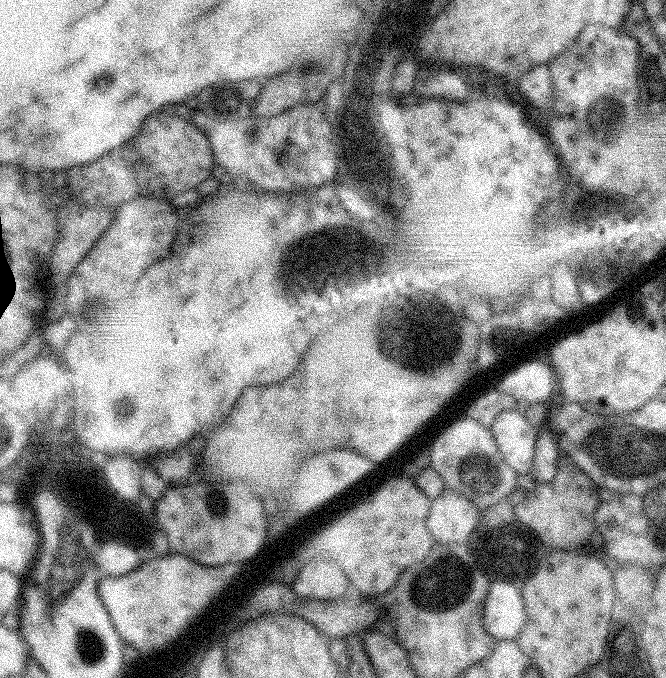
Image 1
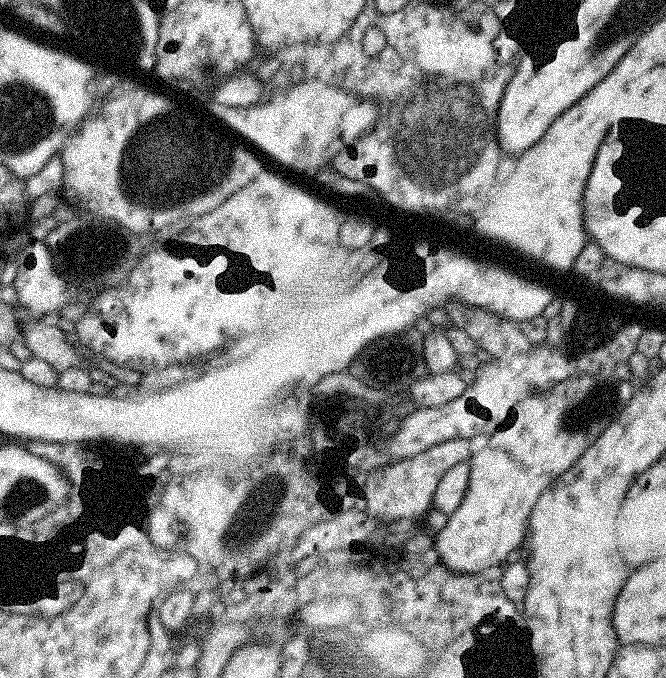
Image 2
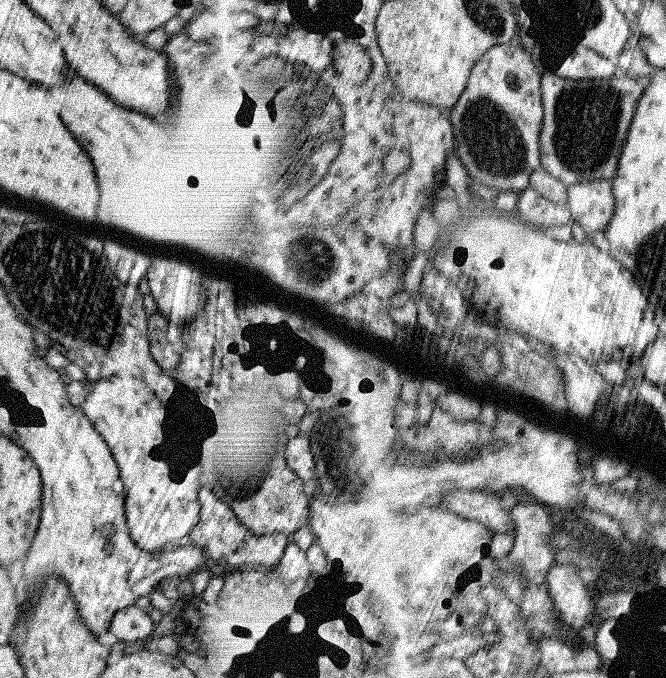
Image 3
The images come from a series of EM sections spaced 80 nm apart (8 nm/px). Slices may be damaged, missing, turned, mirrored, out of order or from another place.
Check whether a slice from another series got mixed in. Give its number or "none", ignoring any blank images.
1

